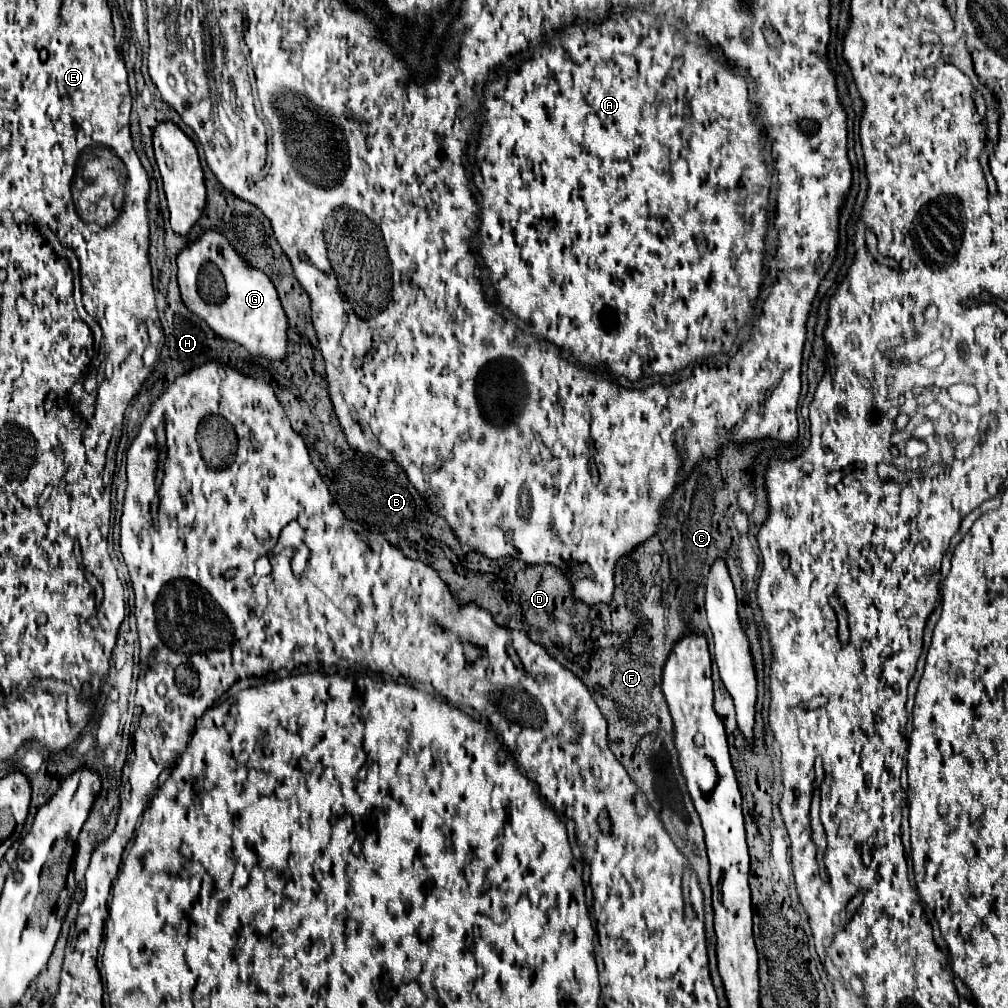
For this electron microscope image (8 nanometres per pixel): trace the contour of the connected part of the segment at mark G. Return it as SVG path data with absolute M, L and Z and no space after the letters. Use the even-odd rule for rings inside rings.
M205 232L197 242L177 256L177 278L185 306L203 318L209 328L239 346L251 356L263 356L273 362L287 360L289 320L277 296L273 282L257 268L251 268L219 232Z

